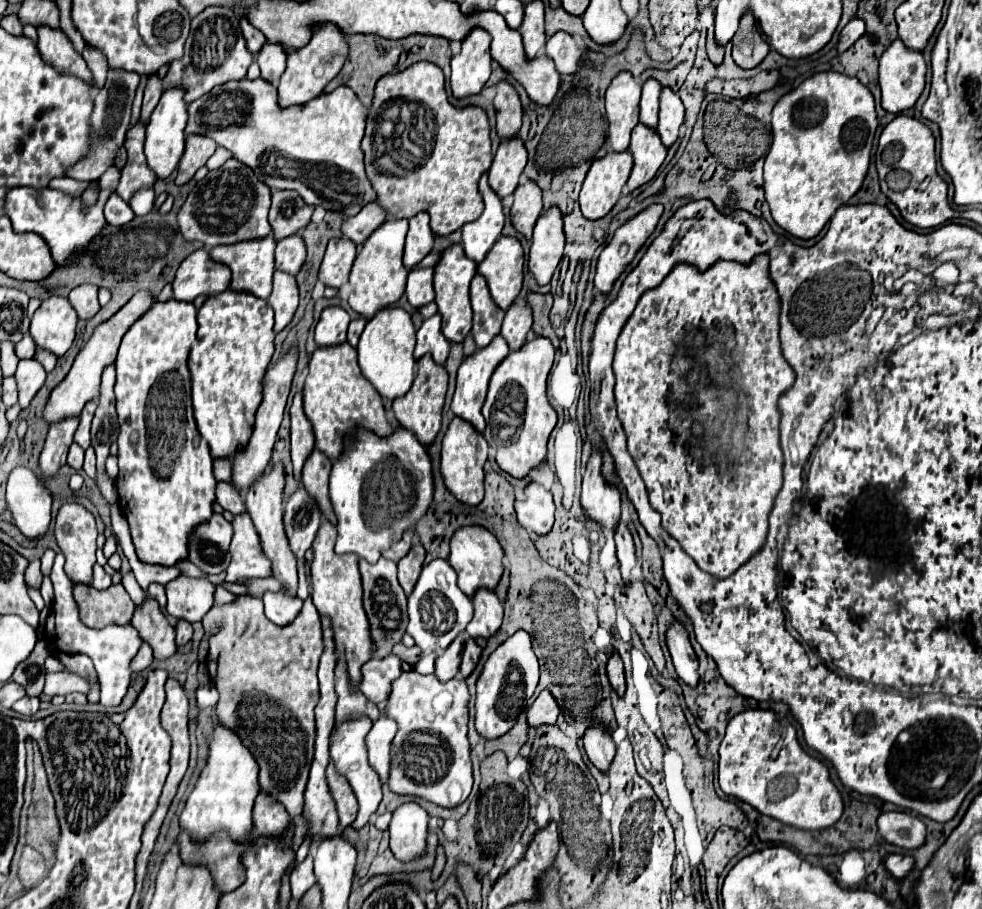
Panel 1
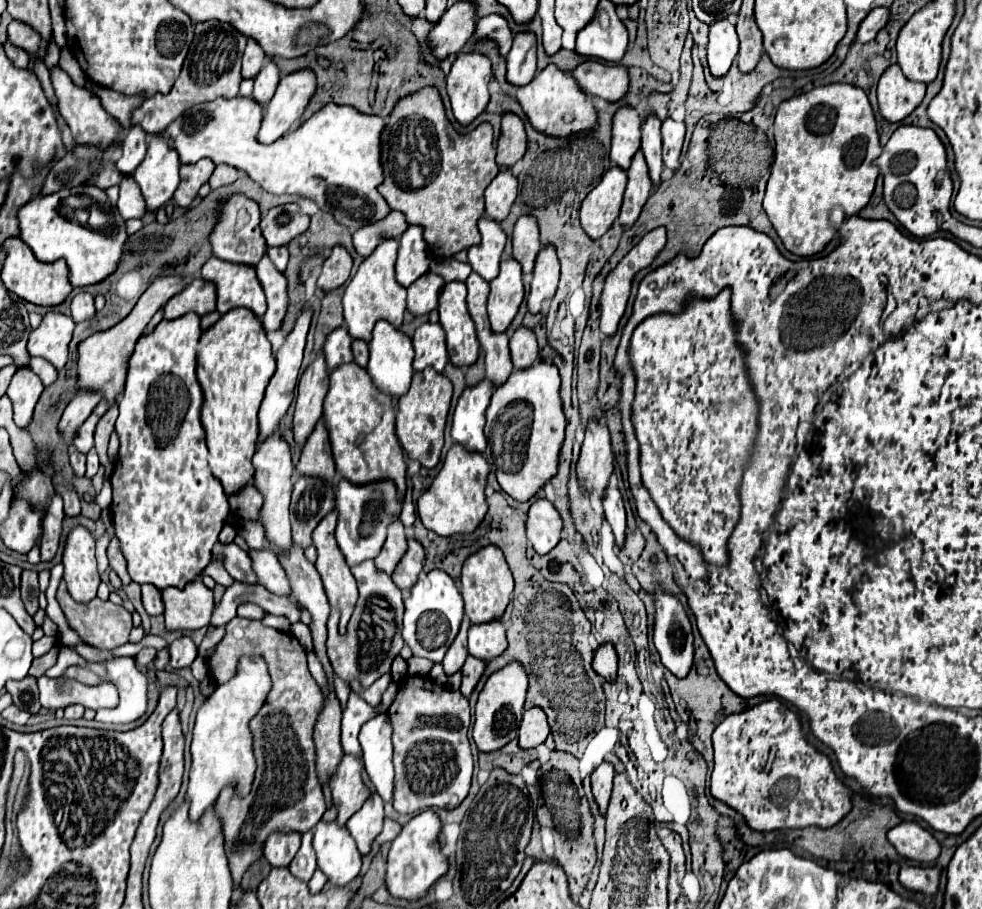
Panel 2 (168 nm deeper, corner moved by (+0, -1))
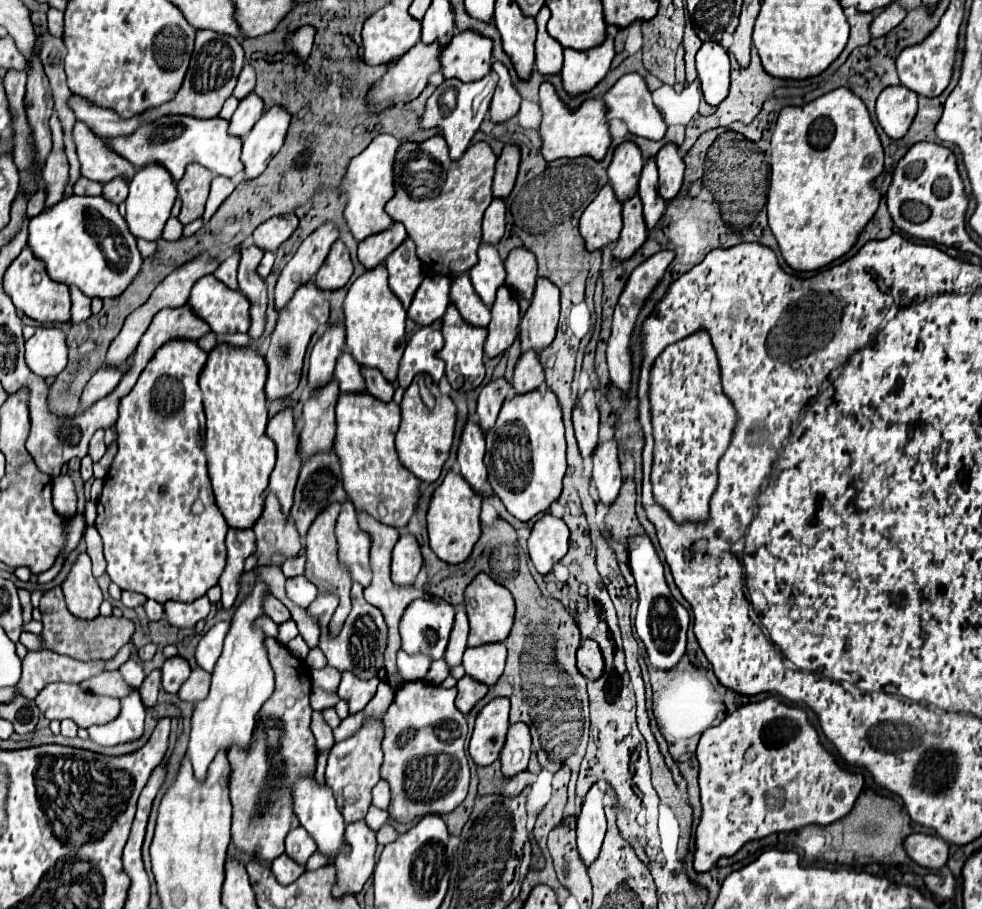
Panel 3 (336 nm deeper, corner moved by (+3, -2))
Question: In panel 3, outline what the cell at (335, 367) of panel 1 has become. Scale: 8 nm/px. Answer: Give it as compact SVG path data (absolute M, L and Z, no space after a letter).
M341 394L337 402L335 452L341 460L343 484L357 510L369 512L375 520L405 528L419 502L419 480L401 464L395 450L395 434L401 412L395 402L377 402L371 394Z

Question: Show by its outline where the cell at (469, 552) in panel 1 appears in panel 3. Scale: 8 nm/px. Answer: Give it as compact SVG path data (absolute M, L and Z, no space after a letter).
M479 574L473 580L473 584L469 584L469 588L465 590L465 610L471 626L467 646L483 646L483 644L507 640L513 626L513 618L515 618L515 602L511 592L499 586L497 582L493 582L487 574Z

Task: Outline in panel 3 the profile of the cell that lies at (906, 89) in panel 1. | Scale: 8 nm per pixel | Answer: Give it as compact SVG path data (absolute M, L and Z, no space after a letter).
M889 86L877 98L877 120L891 140L901 140L917 112L917 94L905 86Z

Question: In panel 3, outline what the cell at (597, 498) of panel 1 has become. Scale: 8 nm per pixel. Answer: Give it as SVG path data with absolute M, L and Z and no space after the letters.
M587 388L587 392L577 398L575 408L573 408L573 428L575 428L575 438L581 450L583 458L589 458L599 442L599 410L597 410L597 400L595 400L595 390Z

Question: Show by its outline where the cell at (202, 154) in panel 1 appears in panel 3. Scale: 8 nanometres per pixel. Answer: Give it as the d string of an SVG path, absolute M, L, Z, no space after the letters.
M189 164L185 168L183 180L177 182L177 190L183 200L183 208L181 208L181 214L177 220L183 226L203 216L203 208L205 208L205 202L209 196L211 180L213 180L213 174L209 174L209 170L205 170L203 166Z

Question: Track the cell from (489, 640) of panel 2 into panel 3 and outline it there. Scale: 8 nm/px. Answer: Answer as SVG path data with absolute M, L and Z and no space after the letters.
M489 644L479 648L467 648L463 656L463 666L469 678L493 686L505 668L507 648L505 644Z

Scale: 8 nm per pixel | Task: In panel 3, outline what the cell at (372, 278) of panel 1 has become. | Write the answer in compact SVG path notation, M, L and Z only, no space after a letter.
M385 266L365 272L359 276L347 292L345 298L345 328L347 328L347 352L357 364L367 368L377 368L387 378L395 382L399 360L405 350L405 308L397 302L397 296L389 290Z

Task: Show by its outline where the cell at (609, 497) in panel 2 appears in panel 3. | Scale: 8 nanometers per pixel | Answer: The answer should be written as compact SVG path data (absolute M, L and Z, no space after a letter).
M599 442L593 452L593 482L597 488L597 496L605 506L611 506L621 488L621 472L619 472L619 452L617 442Z

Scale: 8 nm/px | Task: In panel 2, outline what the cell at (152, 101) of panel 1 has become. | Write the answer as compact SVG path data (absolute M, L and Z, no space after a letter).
M132 125L126 139L122 141L122 155L116 161L116 169L124 175L134 173L146 155L146 137L148 133L140 125Z

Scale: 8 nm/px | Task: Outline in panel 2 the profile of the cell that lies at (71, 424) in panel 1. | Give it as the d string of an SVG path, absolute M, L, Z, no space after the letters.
M80 391L70 403L68 407L64 409L62 417L60 417L60 423L58 423L58 435L68 443L72 445L76 433L78 433L78 427L88 419L88 415L92 413L92 409L96 407L96 403L100 401L100 393L86 393L86 391Z

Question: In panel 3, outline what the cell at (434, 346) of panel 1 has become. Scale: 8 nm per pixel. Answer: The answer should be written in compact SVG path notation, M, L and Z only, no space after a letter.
M419 328L407 342L405 354L399 364L399 386L407 388L417 374L429 374L433 382L439 382L445 374L445 362L439 358L443 348L441 330Z

